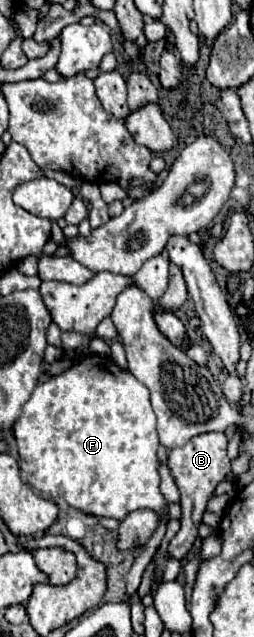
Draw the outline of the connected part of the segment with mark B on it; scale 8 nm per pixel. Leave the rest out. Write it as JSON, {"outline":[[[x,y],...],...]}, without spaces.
{"outline":[[[217,432],[195,436],[185,446],[173,448],[169,452],[167,460],[169,460],[169,468],[175,476],[177,488],[181,492],[181,512],[183,514],[181,514],[181,530],[171,540],[165,558],[167,560],[171,560],[171,558],[181,560],[187,556],[187,552],[193,548],[193,544],[197,540],[197,528],[199,528],[201,516],[207,508],[207,500],[213,496],[217,484],[223,482],[227,478],[227,474],[231,472],[231,460],[227,456],[227,436],[217,434]]]}

